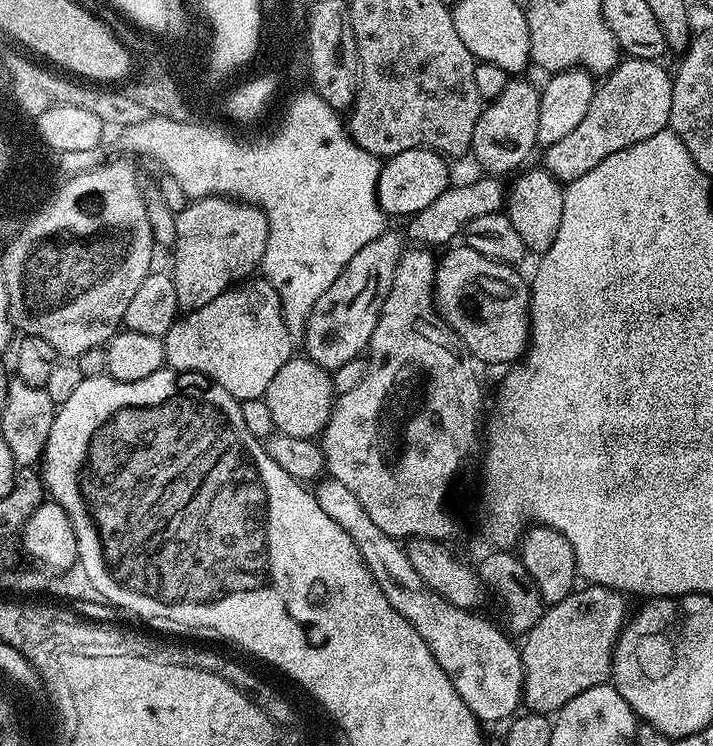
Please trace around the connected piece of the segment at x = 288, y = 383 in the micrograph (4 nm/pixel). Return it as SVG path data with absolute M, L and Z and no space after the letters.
M296 354L287 360L274 374L270 386L266 386L262 397L266 406L270 406L270 414L274 417L274 426L277 432L290 434L290 438L306 438L307 440L319 437L332 413L334 393L332 378L329 369L315 364L307 355Z

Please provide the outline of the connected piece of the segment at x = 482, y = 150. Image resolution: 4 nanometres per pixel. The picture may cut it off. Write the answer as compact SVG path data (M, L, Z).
M512 78L505 90L498 98L489 101L480 111L477 125L474 126L474 135L471 139L470 154L476 157L477 162L484 168L487 175L497 178L507 176L506 174L515 173L530 156L532 150L537 147L538 119L540 93L536 86L520 80L524 78Z

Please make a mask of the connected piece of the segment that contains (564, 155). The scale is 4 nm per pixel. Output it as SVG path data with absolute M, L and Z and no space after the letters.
M621 59L616 69L597 83L590 110L586 110L582 122L566 138L543 149L546 171L561 182L577 180L586 170L594 170L598 162L610 158L610 154L618 154L618 150L646 142L646 138L665 131L669 127L673 73L662 65L655 60Z

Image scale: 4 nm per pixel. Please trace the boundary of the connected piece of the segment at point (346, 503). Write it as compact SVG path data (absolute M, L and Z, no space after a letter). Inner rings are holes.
M321 479L315 485L314 495L326 518L334 518L334 522L346 530L350 542L358 546L358 554L362 554L366 570L370 570L374 582L378 582L378 590L386 594L390 606L394 606L394 610L398 610L398 614L402 614L402 618L422 634L422 642L430 646L430 654L434 654L438 666L442 666L452 679L458 698L470 706L476 719L481 722L507 721L515 717L524 695L524 667L520 648L512 645L513 637L503 627L495 628L490 621L476 616L480 614L475 611L454 606L446 602L442 594L430 590L430 586L426 586L414 571L405 545L397 537L386 534L386 530L381 530L370 514L366 514L366 506L362 506L351 490L342 486L342 482Z

